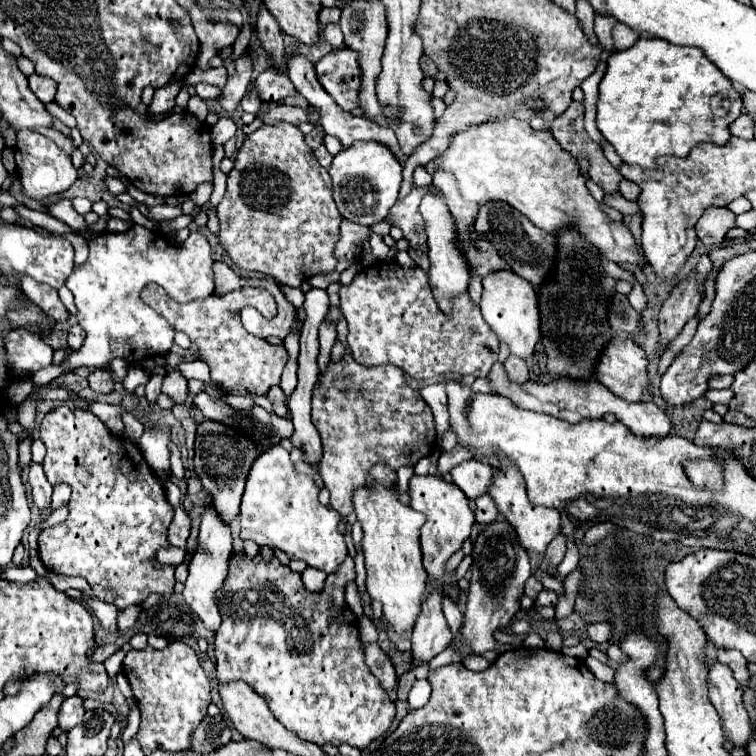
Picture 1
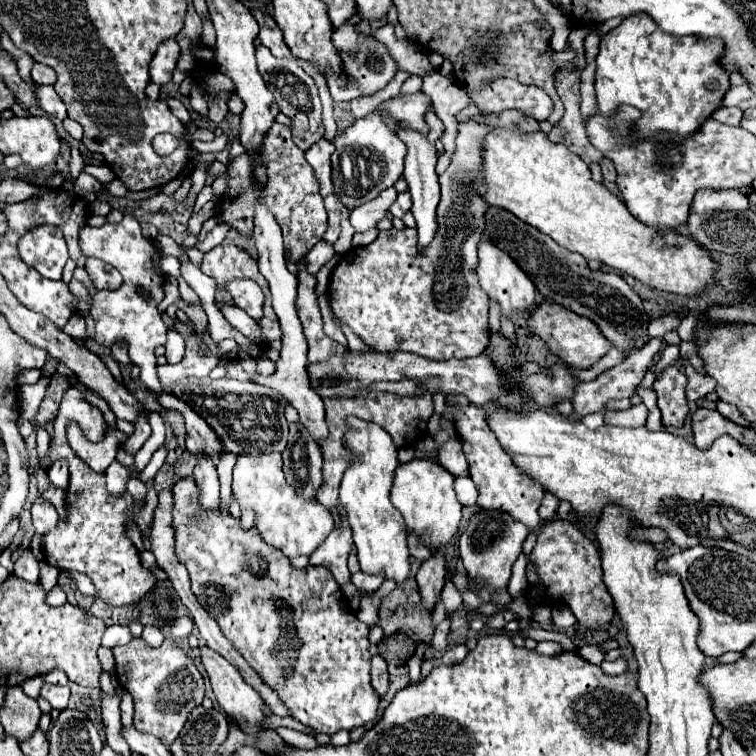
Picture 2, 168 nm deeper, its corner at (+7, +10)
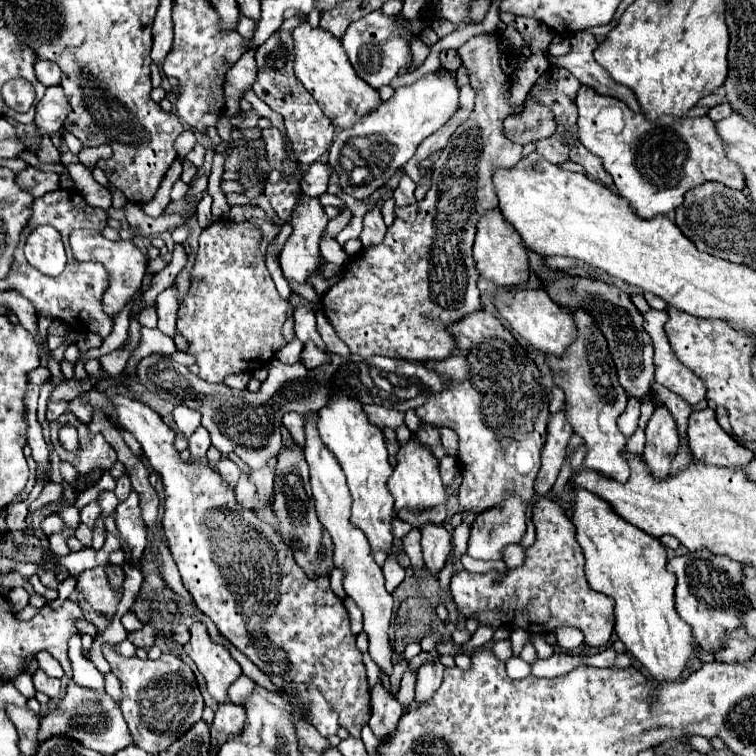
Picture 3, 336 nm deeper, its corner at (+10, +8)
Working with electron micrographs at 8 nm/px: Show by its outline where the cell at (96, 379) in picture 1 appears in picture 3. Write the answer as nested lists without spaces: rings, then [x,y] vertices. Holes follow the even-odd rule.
[[[126,395],[112,397],[116,405],[116,417],[120,425],[130,431],[138,443],[150,465],[158,471],[164,485],[164,533],[168,539],[170,553],[178,565],[186,591],[194,597],[196,607],[214,621],[220,635],[226,637],[236,649],[240,649],[262,673],[266,673],[272,683],[280,689],[286,685],[300,681],[300,683],[314,683],[334,705],[340,715],[340,727],[348,729],[352,737],[360,737],[360,729],[368,723],[368,683],[366,683],[366,667],[362,663],[362,653],[356,647],[356,637],[350,631],[348,611],[344,609],[344,601],[336,597],[330,589],[328,577],[308,579],[306,573],[296,565],[290,549],[278,537],[278,533],[268,525],[254,517],[254,513],[242,509],[242,505],[234,497],[234,487],[228,485],[218,469],[210,467],[208,463],[186,463],[180,459],[180,453],[174,447],[176,431],[170,429],[162,417],[152,411],[148,405],[130,399]],[[210,555],[212,561],[212,595],[206,589],[206,557]]]

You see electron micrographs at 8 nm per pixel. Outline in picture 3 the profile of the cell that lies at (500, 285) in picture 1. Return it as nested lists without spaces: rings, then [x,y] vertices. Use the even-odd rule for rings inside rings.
[[[494,209],[490,215],[484,215],[478,221],[476,227],[476,241],[474,241],[474,259],[478,265],[480,275],[492,279],[498,287],[516,287],[528,281],[528,271],[526,271],[526,247],[522,243],[522,237],[510,223],[506,223],[504,215]]]

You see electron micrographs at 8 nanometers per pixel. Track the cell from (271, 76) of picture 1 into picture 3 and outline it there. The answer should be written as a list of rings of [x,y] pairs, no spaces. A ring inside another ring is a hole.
[[[276,31],[264,45],[256,49],[258,79],[254,83],[254,93],[276,113],[284,117],[288,137],[294,145],[296,159],[302,165],[310,165],[326,155],[334,139],[332,121],[320,111],[316,99],[304,89],[304,85],[294,75],[294,43],[290,41],[290,31]]]

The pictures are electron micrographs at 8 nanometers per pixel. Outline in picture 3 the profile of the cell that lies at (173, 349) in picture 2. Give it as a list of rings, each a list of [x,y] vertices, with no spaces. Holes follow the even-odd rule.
[[[170,285],[156,297],[156,311],[158,311],[158,329],[174,337],[176,311],[178,311],[178,287],[176,285]]]

